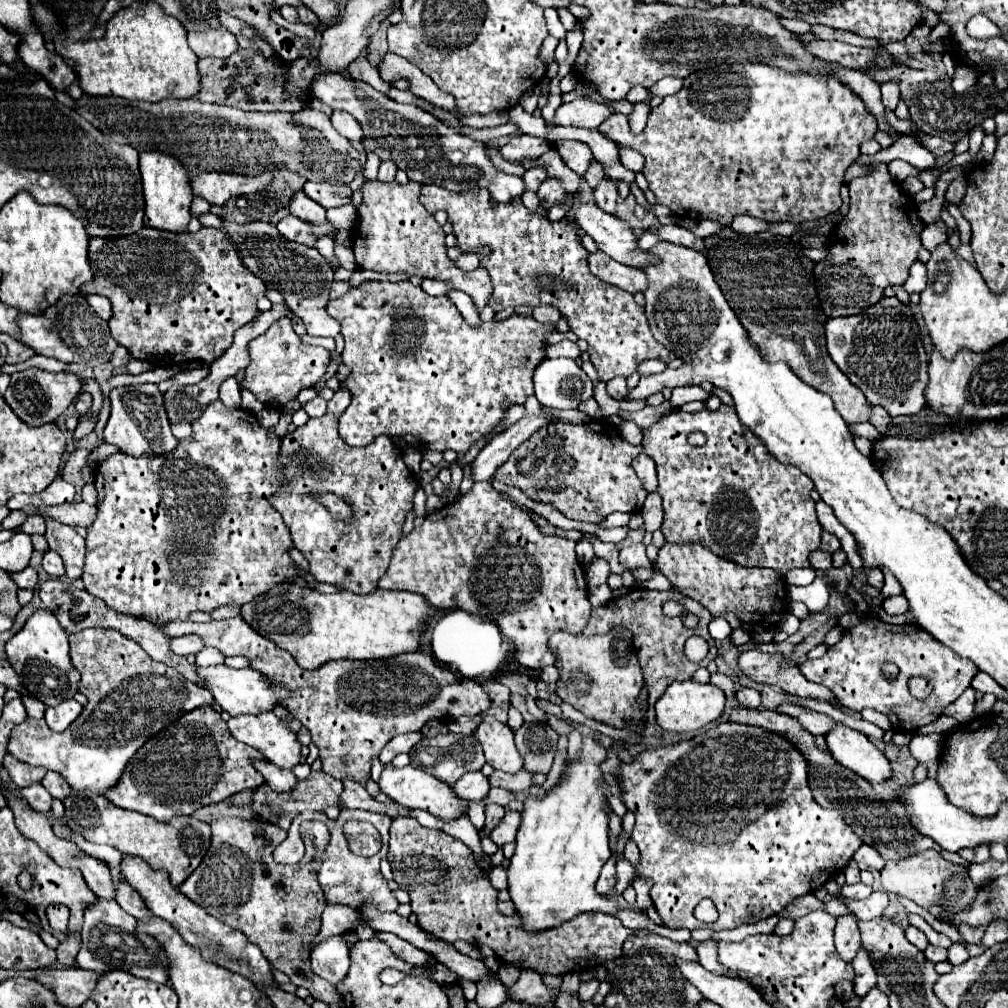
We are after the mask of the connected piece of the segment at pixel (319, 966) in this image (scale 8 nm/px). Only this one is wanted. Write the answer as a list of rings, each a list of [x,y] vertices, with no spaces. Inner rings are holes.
[[[330,936],[312,948],[310,952],[312,970],[320,978],[338,984],[340,978],[344,978],[344,974],[348,972],[348,962],[350,962],[348,952],[350,948],[342,936]]]

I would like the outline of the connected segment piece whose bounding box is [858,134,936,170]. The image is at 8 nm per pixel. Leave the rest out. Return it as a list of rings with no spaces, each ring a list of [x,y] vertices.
[[[900,134],[890,148],[880,150],[874,156],[860,156],[858,162],[884,162],[884,164],[888,164],[894,158],[906,160],[908,164],[912,164],[914,168],[920,168],[920,170],[932,168],[936,164],[934,156],[914,136],[908,136],[908,134]]]

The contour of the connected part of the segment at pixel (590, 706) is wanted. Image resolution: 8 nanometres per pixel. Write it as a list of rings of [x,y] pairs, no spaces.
[[[616,626],[614,632],[610,630],[602,636],[584,636],[556,630],[548,644],[556,656],[556,668],[560,672],[556,694],[562,698],[562,702],[572,704],[586,718],[594,718],[614,728],[624,728],[628,714],[632,714],[632,702],[636,702],[636,694],[640,694],[644,686],[632,632],[624,626]]]

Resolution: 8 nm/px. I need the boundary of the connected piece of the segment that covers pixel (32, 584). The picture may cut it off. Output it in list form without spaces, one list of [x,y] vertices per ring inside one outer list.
[[[24,568],[16,574],[12,574],[14,582],[18,584],[18,588],[26,588],[26,590],[34,590],[36,588],[36,582],[38,582],[38,572],[34,568]]]

